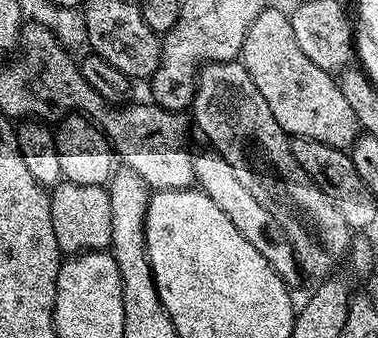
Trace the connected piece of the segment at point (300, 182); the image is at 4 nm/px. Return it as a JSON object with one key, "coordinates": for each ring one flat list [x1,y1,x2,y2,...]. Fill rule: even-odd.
{"coordinates":[[233,61,231,63,209,63,201,70,196,80,196,95,192,98,190,108,191,118,194,120,194,127,201,131,209,139,211,150,217,151,234,169,238,181,274,213,274,221,286,233,290,245,296,254,296,260,300,262,300,270,305,276,313,275,316,281,324,281,333,274,332,271,340,262,347,260,350,255,350,248,354,242,353,228,342,221,342,213,332,204,332,199,326,197,326,193,318,186,298,165,294,153,290,153,290,136,274,121,274,113,270,113,270,105,266,105,266,97,258,93,258,85,250,77,243,62]]}

